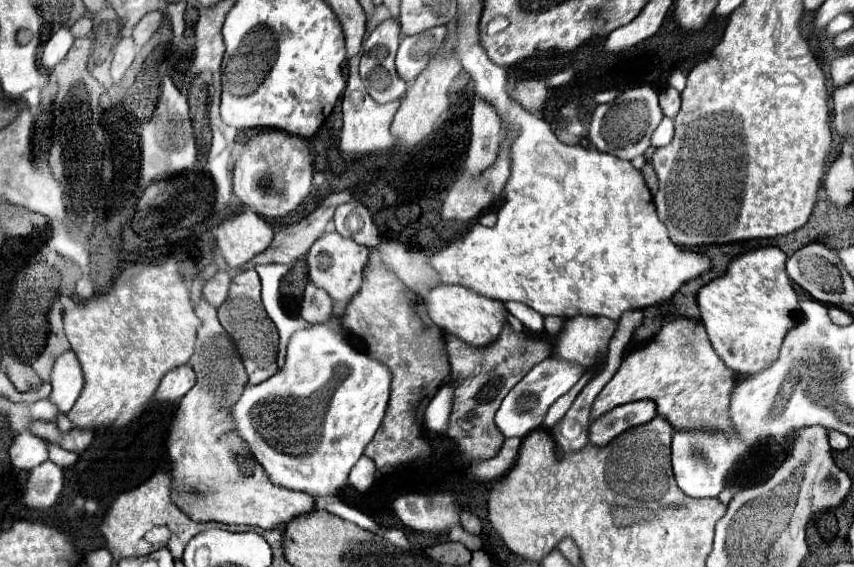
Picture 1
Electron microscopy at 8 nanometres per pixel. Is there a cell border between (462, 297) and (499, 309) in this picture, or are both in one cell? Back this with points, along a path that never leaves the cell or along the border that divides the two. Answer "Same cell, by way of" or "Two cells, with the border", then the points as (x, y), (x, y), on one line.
Same cell, by way of (478, 301)

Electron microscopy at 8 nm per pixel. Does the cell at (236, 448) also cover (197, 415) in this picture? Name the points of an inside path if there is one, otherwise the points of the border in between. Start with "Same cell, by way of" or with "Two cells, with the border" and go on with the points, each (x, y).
Same cell, by way of (214, 448)

